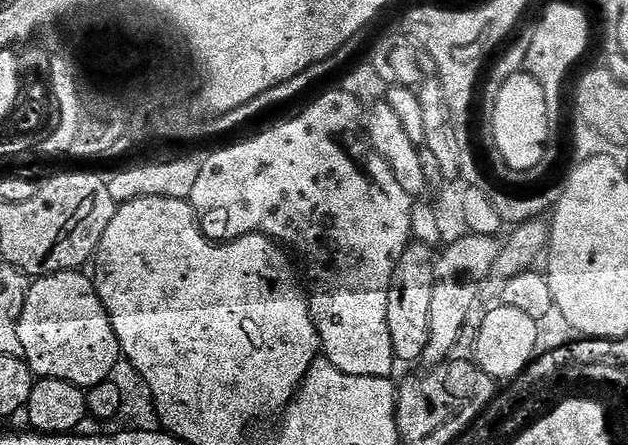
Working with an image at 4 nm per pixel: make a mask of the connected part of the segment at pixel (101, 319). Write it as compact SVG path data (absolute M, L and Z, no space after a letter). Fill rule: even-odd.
M79 270L59 271L57 275L37 278L28 290L26 305L18 325L18 337L22 337L23 360L28 364L33 376L41 379L57 379L70 385L87 389L113 378L112 370L116 362L121 362L120 342L112 328L110 317L98 297L93 280Z

